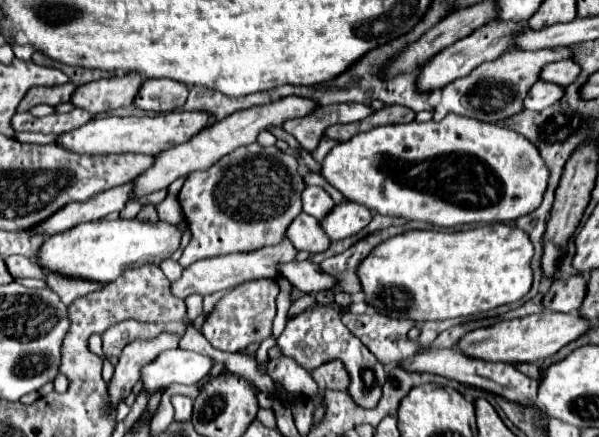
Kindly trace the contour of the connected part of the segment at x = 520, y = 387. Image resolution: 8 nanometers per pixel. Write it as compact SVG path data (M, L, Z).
M432 349L432 351L420 353L420 355L414 357L414 363L406 369L408 371L436 373L436 375L442 375L446 379L454 379L454 381L464 383L464 385L474 385L474 387L498 393L498 395L506 397L508 401L518 401L522 405L534 405L534 397L536 397L536 389L538 389L536 379L530 379L530 377L522 375L520 371L516 371L508 363L488 363L488 361L472 359L472 357L466 357L466 355L462 355L454 349Z

